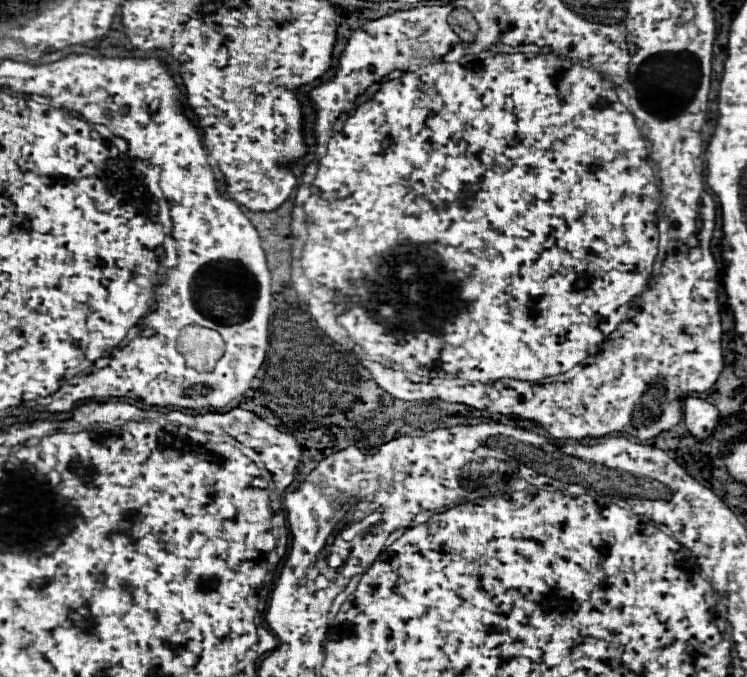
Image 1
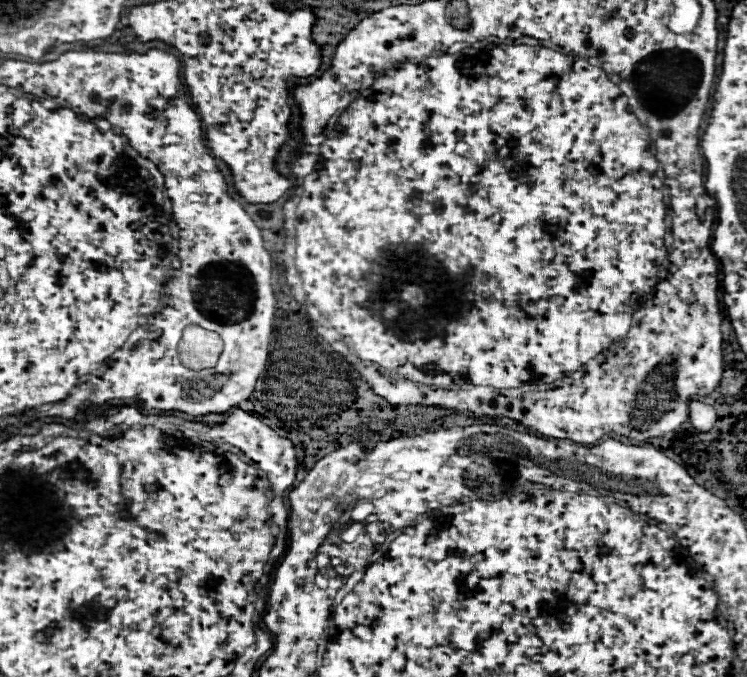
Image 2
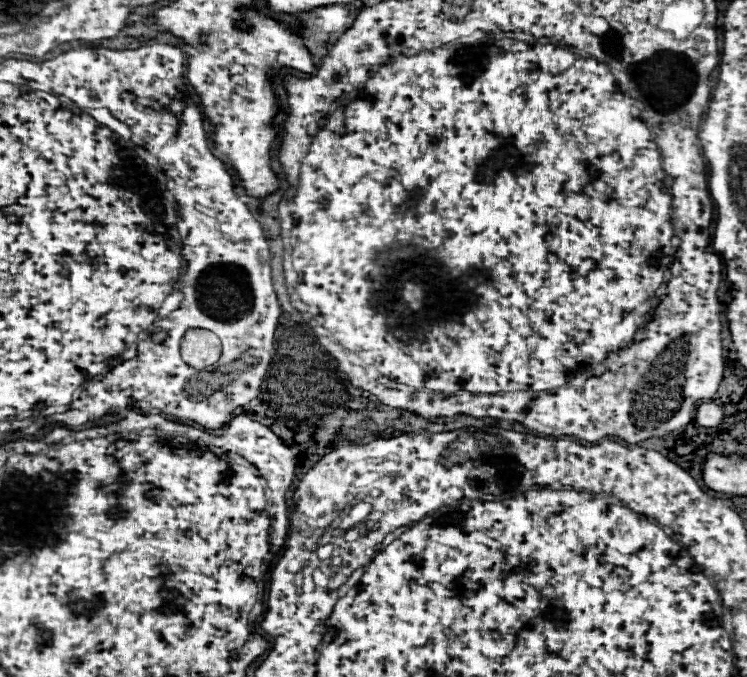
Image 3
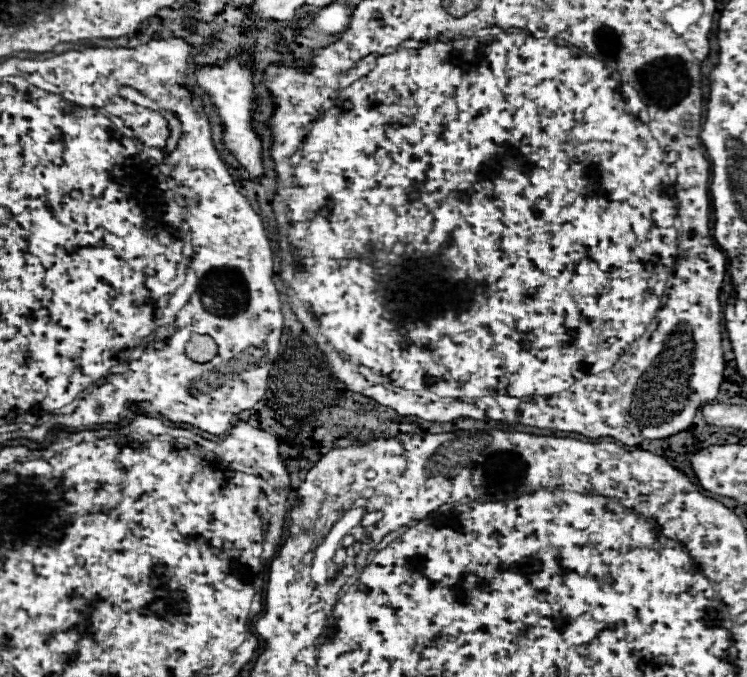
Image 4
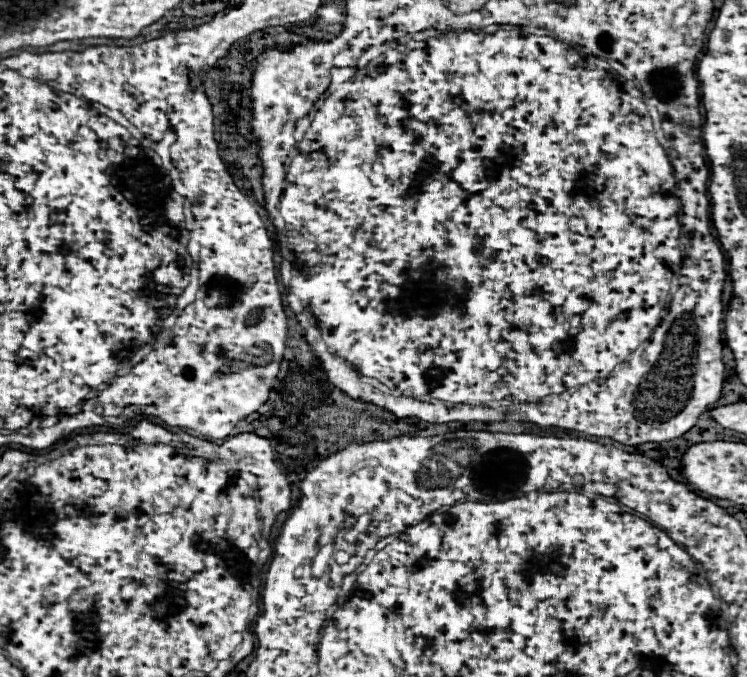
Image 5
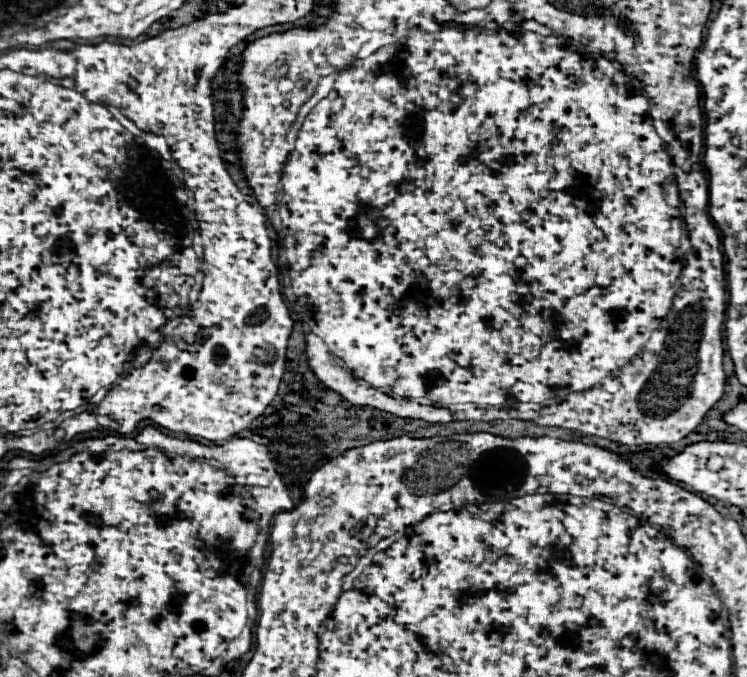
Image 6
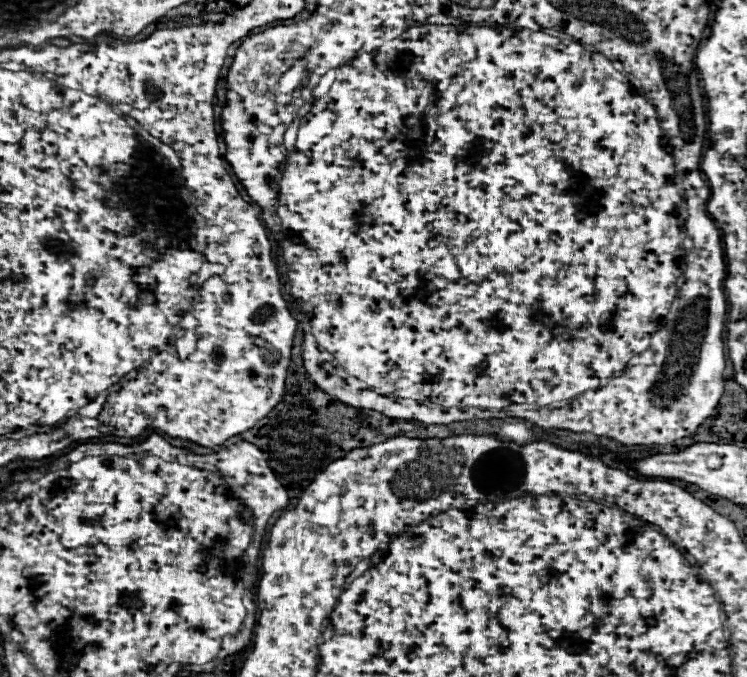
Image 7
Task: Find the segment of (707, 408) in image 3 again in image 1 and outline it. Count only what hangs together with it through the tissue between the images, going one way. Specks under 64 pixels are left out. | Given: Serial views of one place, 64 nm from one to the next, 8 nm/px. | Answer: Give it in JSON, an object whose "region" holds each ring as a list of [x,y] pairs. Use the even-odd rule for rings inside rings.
{"region":[[[686,398],[684,400],[684,422],[686,422],[686,428],[696,438],[706,438],[712,434],[714,426],[720,422],[720,414],[716,406],[700,398]]]}

